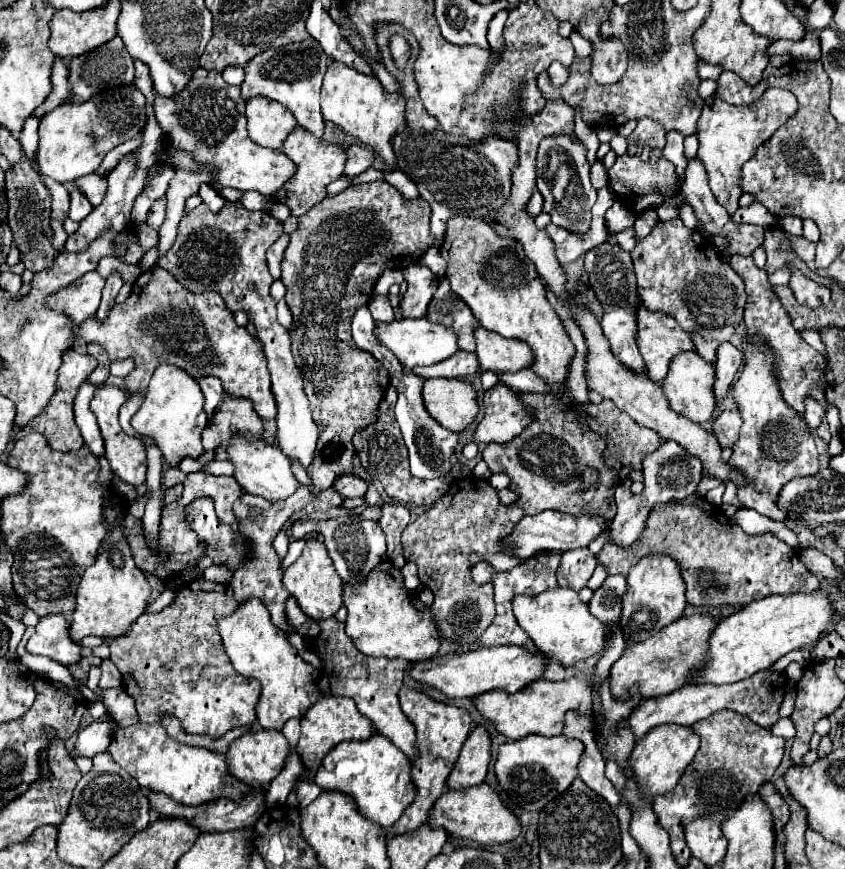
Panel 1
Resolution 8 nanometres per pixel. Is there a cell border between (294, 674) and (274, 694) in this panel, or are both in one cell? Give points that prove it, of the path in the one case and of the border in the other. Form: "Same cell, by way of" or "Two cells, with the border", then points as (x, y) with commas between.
Same cell, by way of (283, 683)

